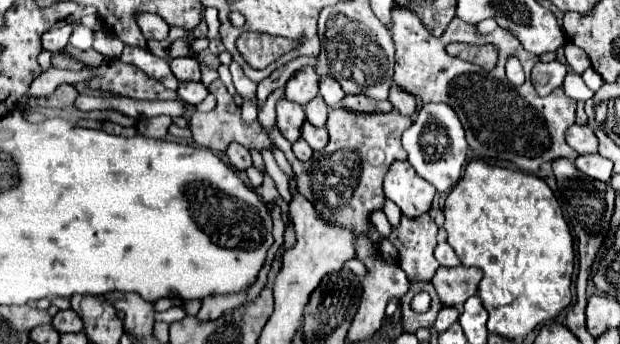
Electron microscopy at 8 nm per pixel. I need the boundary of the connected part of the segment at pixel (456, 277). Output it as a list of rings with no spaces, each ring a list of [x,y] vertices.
[[[439,267],[431,279],[443,305],[463,305],[471,295],[477,293],[481,271],[477,267]]]

